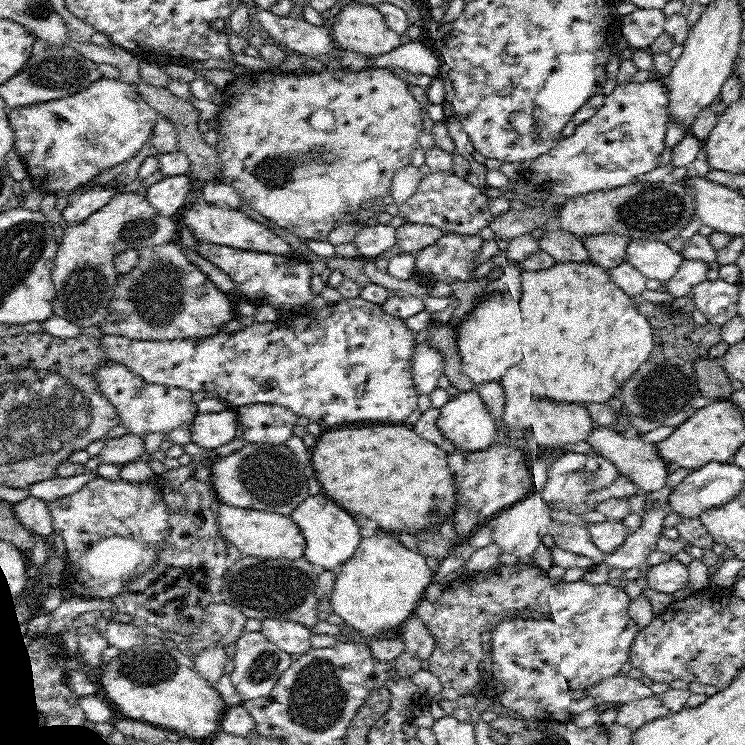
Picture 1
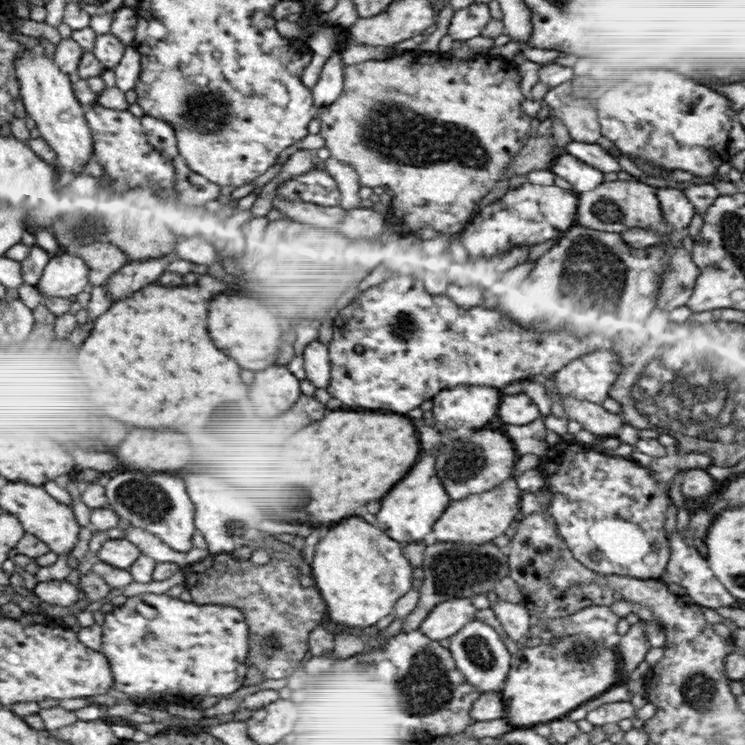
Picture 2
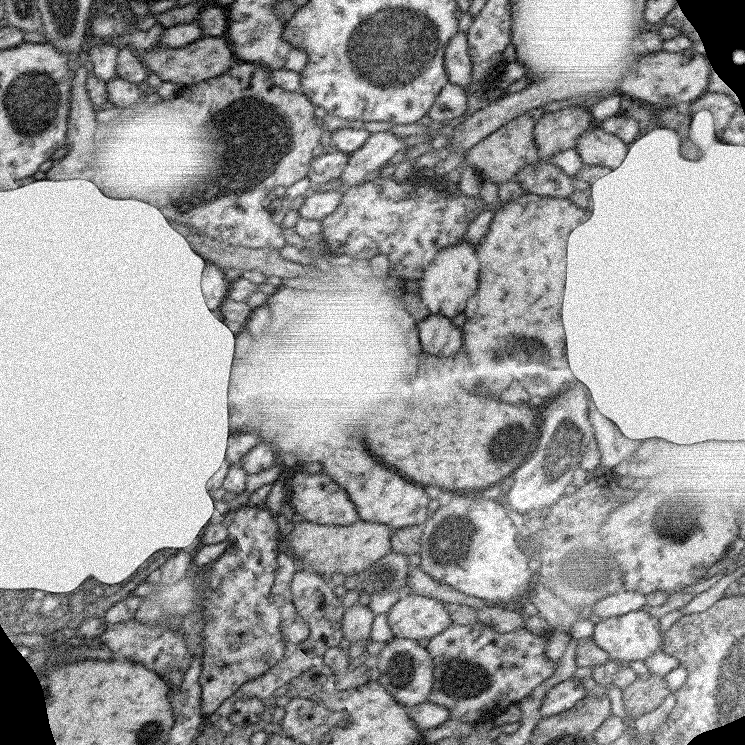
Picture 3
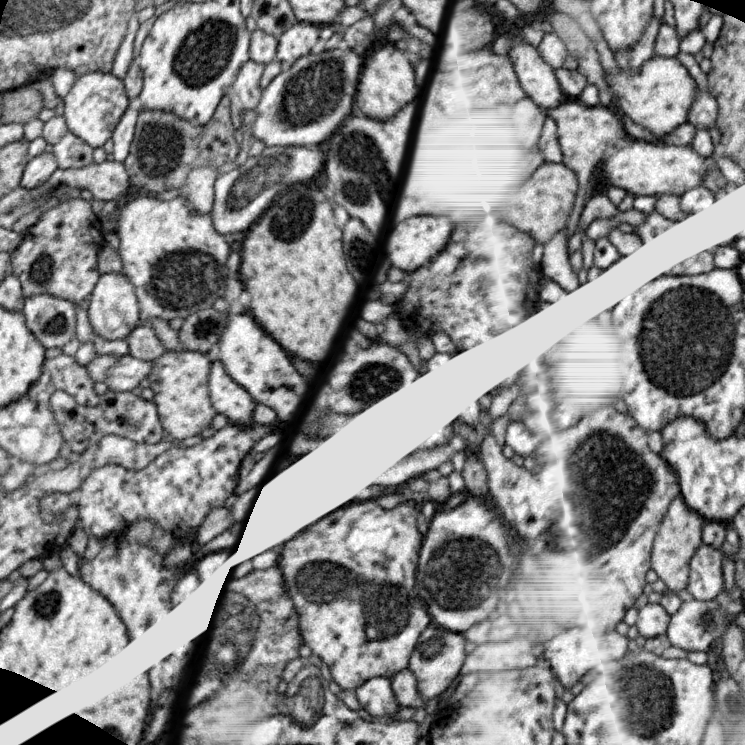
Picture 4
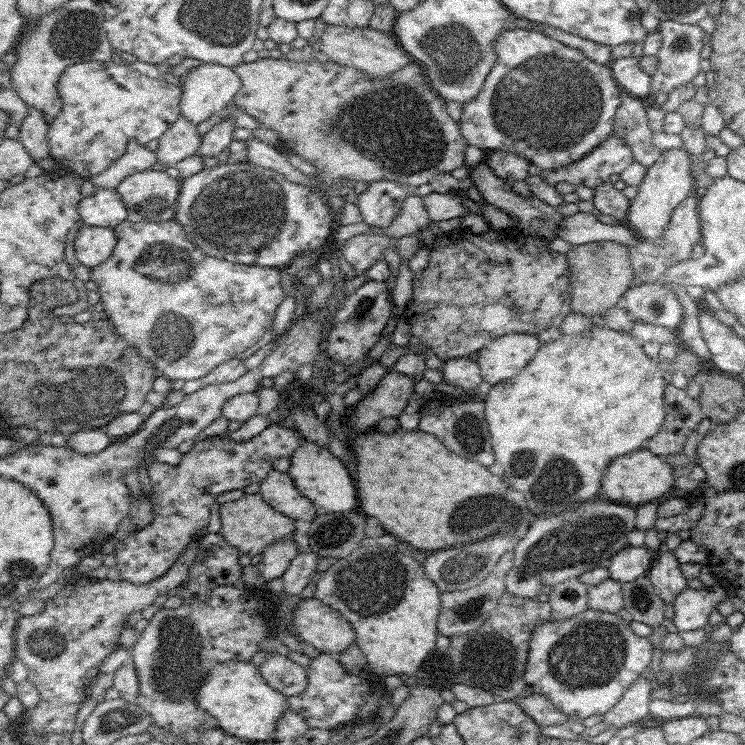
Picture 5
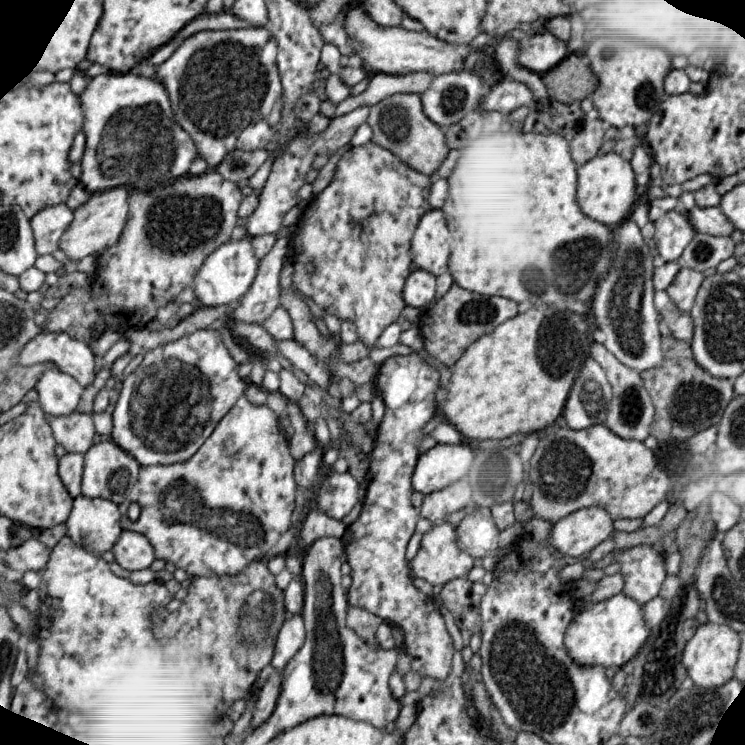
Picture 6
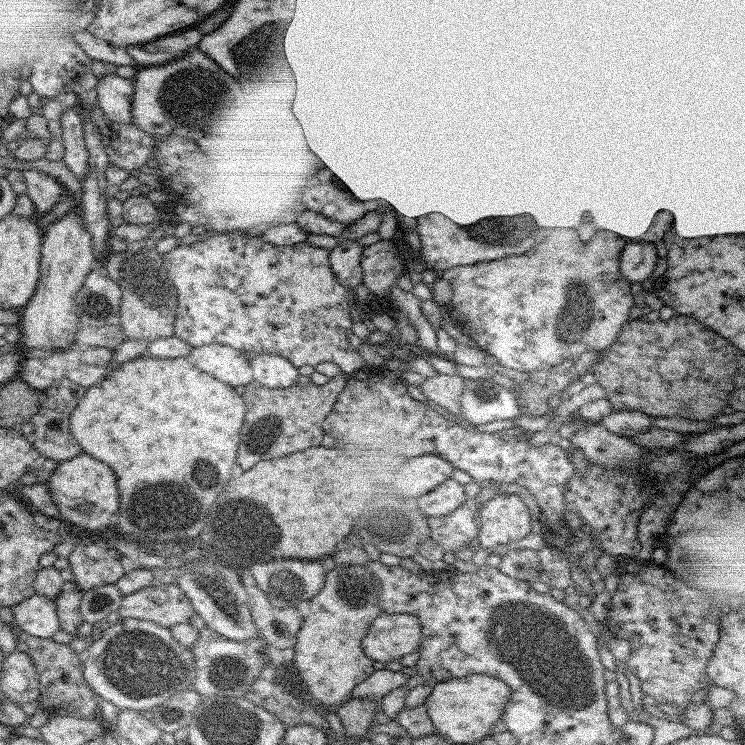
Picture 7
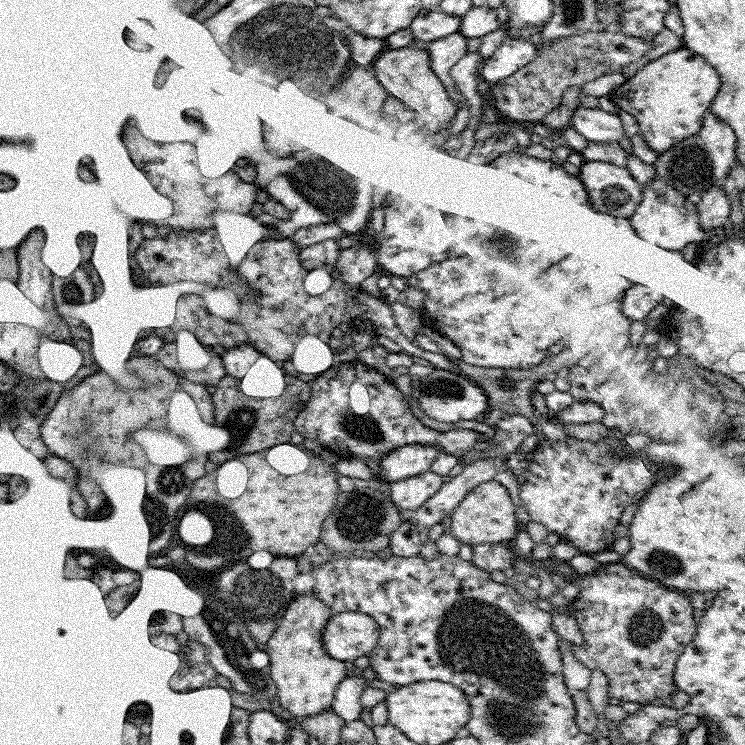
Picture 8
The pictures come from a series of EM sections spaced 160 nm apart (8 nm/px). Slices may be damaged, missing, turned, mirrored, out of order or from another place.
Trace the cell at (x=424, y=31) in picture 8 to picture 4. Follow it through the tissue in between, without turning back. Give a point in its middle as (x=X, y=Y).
(x=705, y=582)

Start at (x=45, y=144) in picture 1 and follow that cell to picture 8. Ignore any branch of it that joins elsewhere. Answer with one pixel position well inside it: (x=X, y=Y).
(x=667, y=97)

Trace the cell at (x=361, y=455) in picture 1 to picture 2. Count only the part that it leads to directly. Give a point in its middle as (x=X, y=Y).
(x=326, y=472)

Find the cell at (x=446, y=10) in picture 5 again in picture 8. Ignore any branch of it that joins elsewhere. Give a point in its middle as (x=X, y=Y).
(x=294, y=49)

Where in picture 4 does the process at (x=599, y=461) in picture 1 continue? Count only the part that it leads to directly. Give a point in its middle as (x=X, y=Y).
(x=300, y=107)

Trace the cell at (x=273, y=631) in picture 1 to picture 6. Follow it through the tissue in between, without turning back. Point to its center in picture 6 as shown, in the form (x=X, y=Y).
(x=576, y=536)

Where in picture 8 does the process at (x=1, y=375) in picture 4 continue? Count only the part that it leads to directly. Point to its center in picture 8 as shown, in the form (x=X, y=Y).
(x=429, y=713)

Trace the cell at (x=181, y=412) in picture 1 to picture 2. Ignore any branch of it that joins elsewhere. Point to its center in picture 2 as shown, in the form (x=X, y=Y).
(x=587, y=379)

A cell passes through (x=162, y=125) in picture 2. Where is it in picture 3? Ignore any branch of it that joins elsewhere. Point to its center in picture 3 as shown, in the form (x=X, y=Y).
(x=458, y=66)

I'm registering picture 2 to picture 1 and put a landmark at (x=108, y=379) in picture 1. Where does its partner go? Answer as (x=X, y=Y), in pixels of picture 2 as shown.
(x=632, y=358)

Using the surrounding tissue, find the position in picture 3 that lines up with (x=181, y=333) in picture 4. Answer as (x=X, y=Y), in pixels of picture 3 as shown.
(x=404, y=550)

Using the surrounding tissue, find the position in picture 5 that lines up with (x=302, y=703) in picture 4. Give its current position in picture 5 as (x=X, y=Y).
(x=47, y=296)

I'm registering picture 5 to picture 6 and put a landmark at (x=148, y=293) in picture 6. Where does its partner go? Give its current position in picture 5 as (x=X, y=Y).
(x=331, y=138)

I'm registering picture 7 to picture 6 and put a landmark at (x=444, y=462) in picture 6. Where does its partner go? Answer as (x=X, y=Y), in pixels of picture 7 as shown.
(x=414, y=479)

